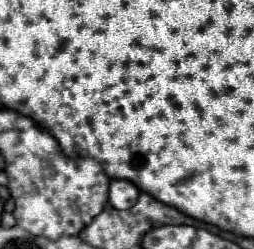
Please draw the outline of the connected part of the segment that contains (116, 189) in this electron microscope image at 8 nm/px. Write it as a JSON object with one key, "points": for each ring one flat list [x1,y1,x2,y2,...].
{"points":[[112,180,110,182,110,204,118,210,128,210,136,204,140,190,128,180]]}

